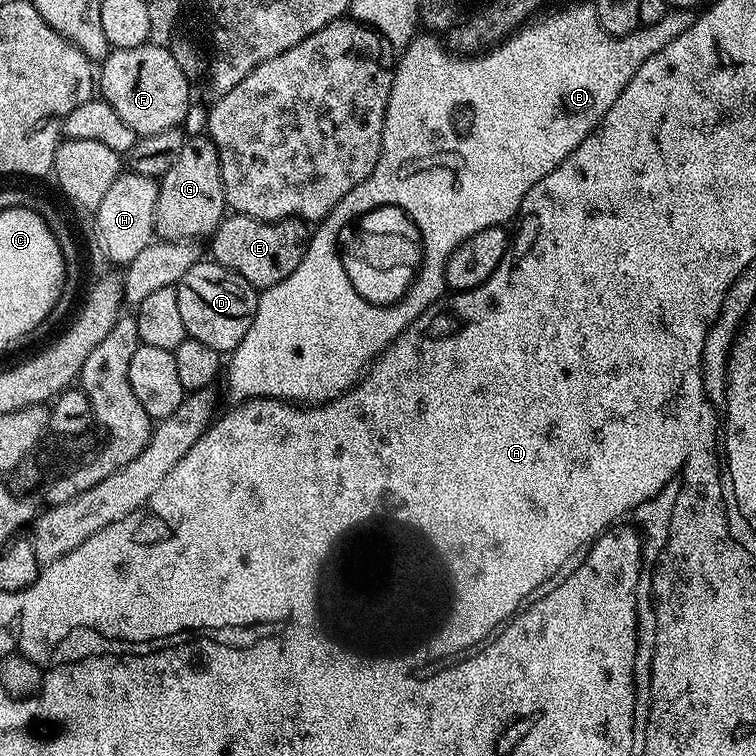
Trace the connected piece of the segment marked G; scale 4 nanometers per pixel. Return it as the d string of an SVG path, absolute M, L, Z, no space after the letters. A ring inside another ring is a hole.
M189 135L174 166L159 177L160 193L156 203L155 235L160 240L195 241L195 236L211 237L226 216L222 170L216 143L207 135Z

